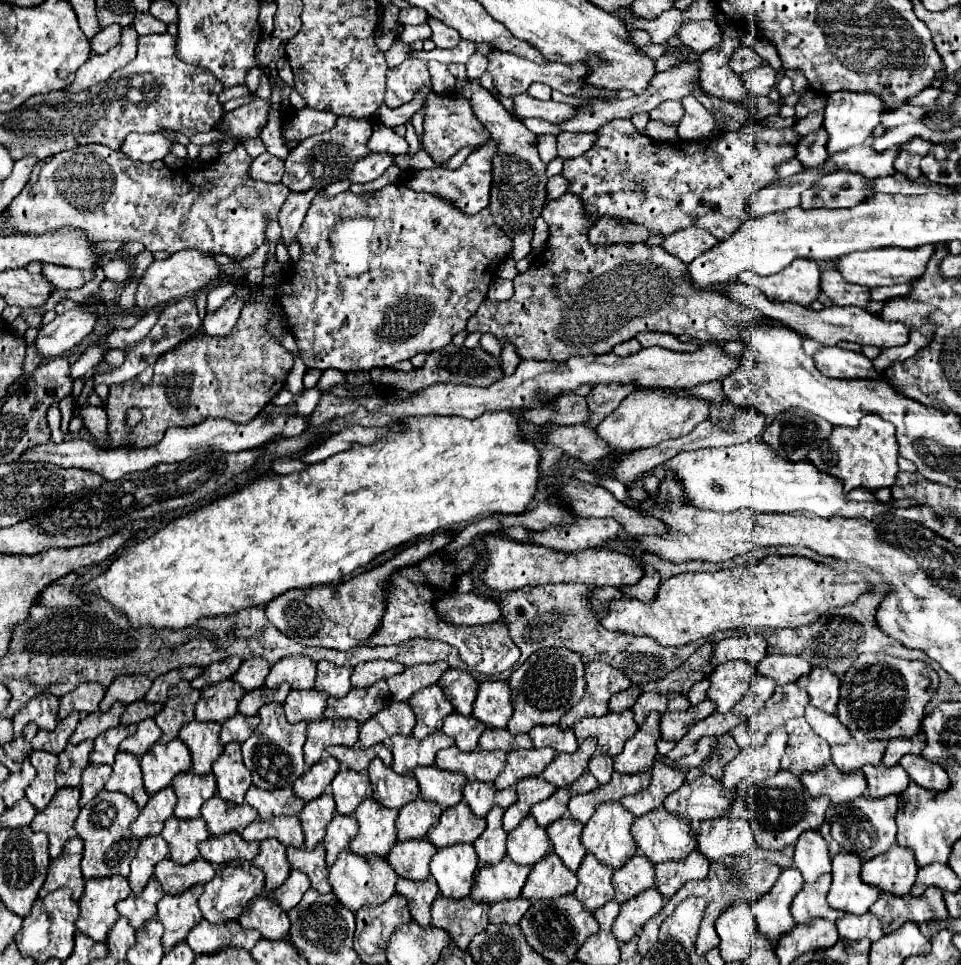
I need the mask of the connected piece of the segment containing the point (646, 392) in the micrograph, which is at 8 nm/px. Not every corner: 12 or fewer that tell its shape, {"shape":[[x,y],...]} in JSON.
{"shape":[[640,388],[596,426],[628,452],[680,438],[710,404],[684,390]]}

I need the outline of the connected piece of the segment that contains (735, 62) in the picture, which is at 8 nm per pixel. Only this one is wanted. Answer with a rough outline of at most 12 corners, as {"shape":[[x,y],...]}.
{"shape":[[740,46],[732,70],[742,76],[762,64],[754,48]]}

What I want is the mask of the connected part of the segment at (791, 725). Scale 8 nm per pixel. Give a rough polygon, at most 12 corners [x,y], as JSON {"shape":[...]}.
{"shape":[[806,718],[786,722],[782,768],[802,776],[830,762],[830,746]]}

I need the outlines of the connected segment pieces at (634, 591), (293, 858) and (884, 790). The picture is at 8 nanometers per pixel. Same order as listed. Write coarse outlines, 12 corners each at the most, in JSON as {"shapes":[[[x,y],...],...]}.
{"shapes":[[[644,564],[644,578],[624,594],[652,602],[660,586],[656,568]],[[288,846],[288,862],[306,872],[312,888],[328,894],[324,846]],[[862,766],[868,794],[902,794],[910,778],[902,766]]]}

